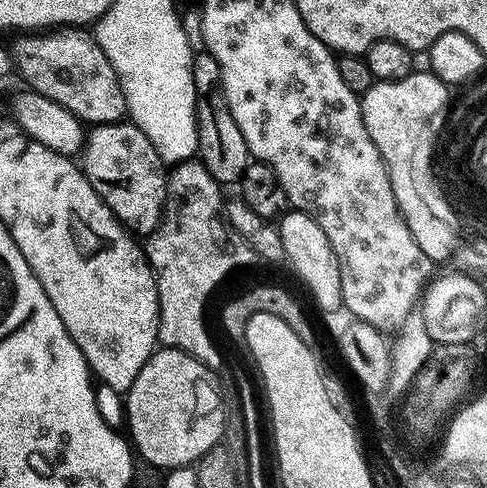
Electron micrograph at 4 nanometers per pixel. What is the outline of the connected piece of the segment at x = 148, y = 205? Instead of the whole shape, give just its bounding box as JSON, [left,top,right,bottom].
[80,122,170,238]

